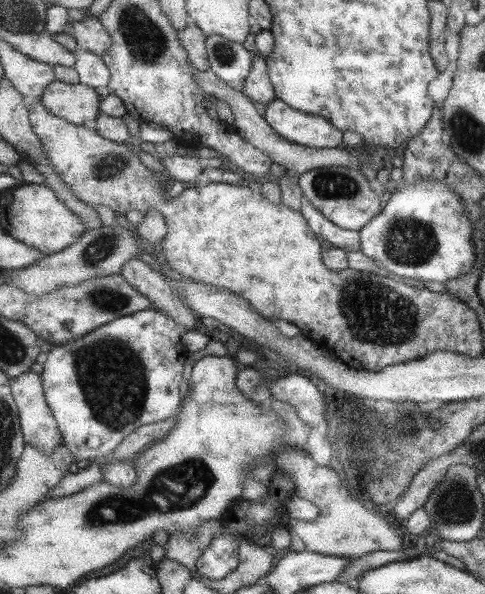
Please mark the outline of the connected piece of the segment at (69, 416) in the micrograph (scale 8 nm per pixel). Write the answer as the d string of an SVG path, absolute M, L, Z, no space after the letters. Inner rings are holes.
M153 308L133 312L85 332L84 336L60 346L52 346L45 355L41 373L48 404L53 409L63 434L63 442L78 460L89 462L110 456L126 435L141 427L174 415L184 399L182 370L189 352L180 344L176 324Z

